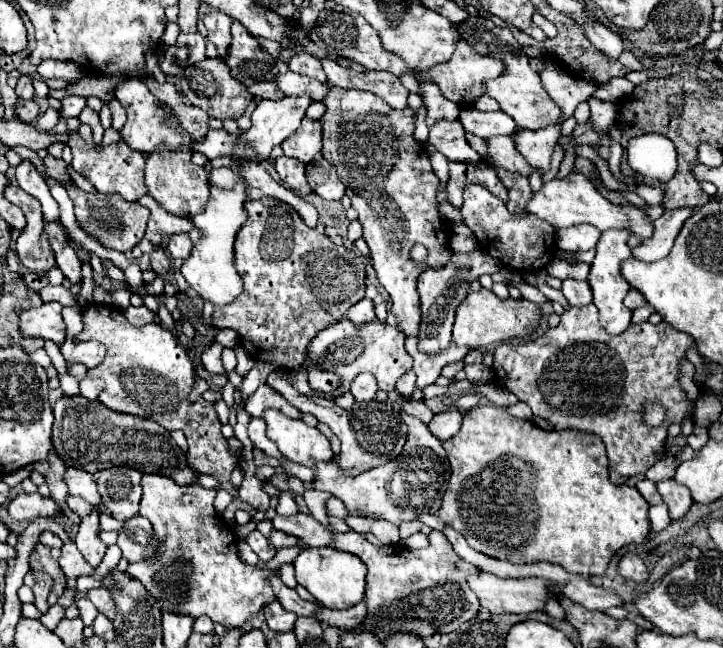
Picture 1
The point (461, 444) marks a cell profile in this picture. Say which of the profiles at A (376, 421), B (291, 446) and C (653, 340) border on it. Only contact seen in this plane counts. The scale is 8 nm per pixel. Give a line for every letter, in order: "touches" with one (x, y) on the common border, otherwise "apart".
A: apart
B: apart
C: touches (602, 444)

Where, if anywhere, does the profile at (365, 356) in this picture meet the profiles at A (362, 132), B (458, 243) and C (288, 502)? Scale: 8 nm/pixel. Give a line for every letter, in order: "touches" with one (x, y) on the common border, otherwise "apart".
A: touches (401, 332)
B: apart
C: apart

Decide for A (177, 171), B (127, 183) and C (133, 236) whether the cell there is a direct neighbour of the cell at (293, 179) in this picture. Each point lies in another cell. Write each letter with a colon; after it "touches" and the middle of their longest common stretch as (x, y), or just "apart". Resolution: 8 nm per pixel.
A: apart
B: apart
C: apart

